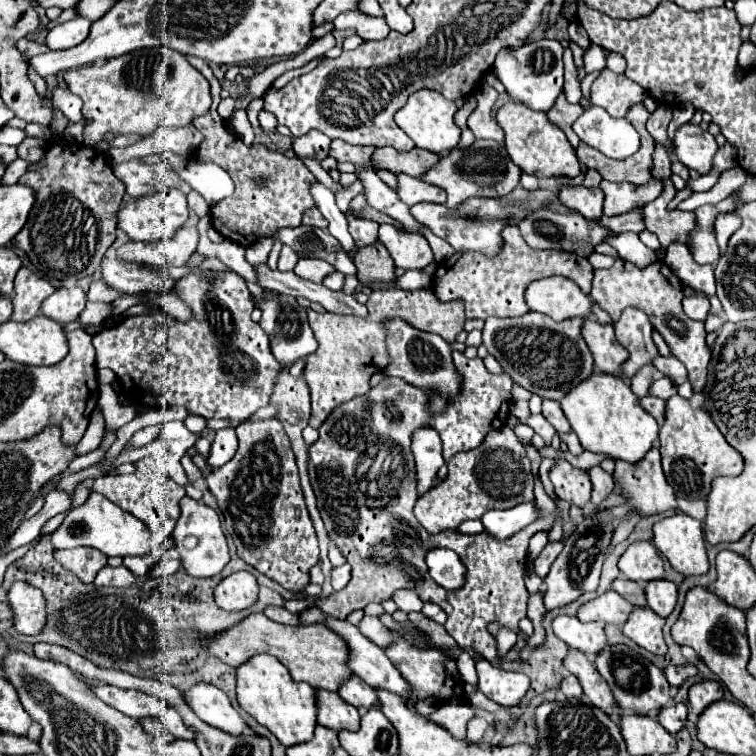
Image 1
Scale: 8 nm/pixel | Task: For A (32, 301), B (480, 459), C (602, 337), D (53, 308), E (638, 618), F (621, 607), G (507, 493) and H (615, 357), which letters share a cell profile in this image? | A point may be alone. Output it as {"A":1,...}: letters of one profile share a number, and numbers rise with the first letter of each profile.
{"A":1,"B":2,"C":3,"D":4,"E":5,"F":6,"G":2,"H":3}

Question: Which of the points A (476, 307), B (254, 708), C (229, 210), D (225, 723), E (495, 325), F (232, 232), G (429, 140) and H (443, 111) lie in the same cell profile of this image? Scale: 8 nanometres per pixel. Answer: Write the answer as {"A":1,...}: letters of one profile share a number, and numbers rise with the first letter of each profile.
{"A":1,"B":2,"C":3,"D":4,"E":5,"F":3,"G":6,"H":6}

